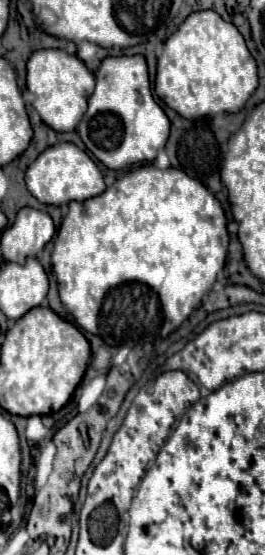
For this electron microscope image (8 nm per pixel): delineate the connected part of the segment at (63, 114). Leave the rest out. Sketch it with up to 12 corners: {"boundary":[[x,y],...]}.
{"boundary":[[65,50],[27,62],[33,108],[55,132],[73,132],[95,78]]}

